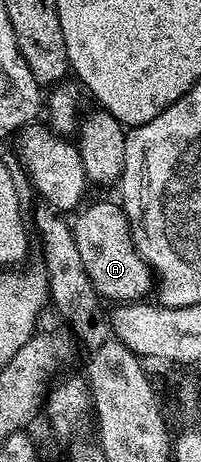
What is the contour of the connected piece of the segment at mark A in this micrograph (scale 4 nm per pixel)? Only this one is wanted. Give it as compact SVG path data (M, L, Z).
M114 200L94 201L88 205L77 214L78 218L73 218L72 228L80 260L84 263L84 271L88 271L88 279L92 279L92 287L96 287L98 296L107 302L138 303L149 298L146 296L149 293L151 296L156 278L150 264L136 251L130 224L121 204Z

